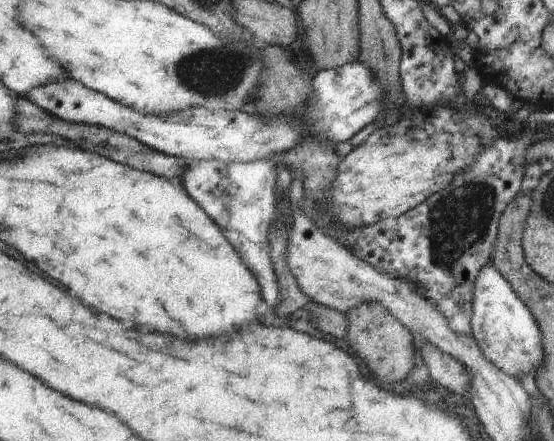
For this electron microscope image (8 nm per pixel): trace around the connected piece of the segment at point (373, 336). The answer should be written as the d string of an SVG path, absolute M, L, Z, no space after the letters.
M374 304L374 306L358 306L358 310L350 310L346 314L346 318L350 320L350 328L348 328L348 342L352 352L366 362L368 370L372 374L376 374L378 382L382 386L400 386L410 370L414 368L416 362L416 352L414 352L414 342L416 338L404 328L404 324L398 324L388 310L384 310L382 306Z

